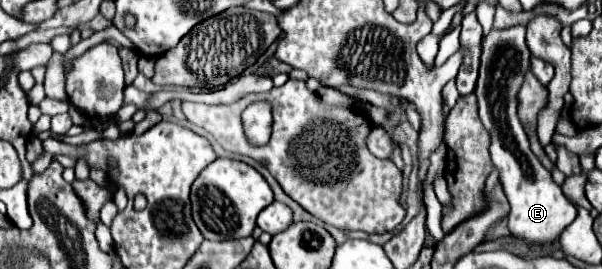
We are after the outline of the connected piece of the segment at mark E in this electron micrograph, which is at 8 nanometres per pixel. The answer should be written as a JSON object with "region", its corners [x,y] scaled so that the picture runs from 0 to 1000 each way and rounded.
{"region":[[[847,100],[837,115],[817,108],[814,130],[804,138],[797,286],[787,346],[794,361],[797,442],[817,502],[817,606],[831,643],[831,688],[847,755],[844,851],[877,903],[910,903],[924,896],[930,866],[957,814],[960,777],[920,680],[914,636],[904,628],[890,576],[880,561],[877,509],[857,420],[857,353],[864,338],[870,271],[880,249],[880,190],[870,138],[874,100]]]}

